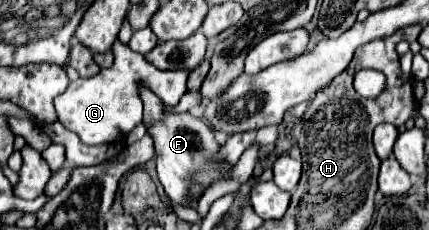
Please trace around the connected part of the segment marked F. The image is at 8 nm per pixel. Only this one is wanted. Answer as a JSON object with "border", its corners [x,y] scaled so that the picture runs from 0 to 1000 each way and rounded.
{"border":[[[326,365],[326,426],[331,426],[336,478],[340,478],[331,539],[340,548],[345,583],[359,609],[364,739],[368,739],[368,774],[382,809],[382,835],[401,878],[452,904],[462,887],[462,870],[429,870],[429,843],[438,843],[438,809],[448,791],[462,791],[476,817],[485,817],[494,791],[503,791],[508,774],[517,774],[536,748],[536,730],[522,748],[508,748],[508,730],[490,704],[490,687],[508,661],[513,626],[499,609],[494,557],[480,530],[471,530],[466,513],[452,513],[448,496],[382,487],[382,452],[373,443],[373,426],[364,426],[364,409],[331,365]]]}

